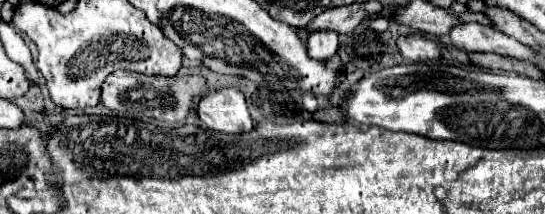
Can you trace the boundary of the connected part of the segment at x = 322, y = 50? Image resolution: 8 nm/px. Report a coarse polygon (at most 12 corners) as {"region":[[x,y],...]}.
{"region":[[316,31],[308,37],[314,59],[330,59],[338,49],[338,33]]}

